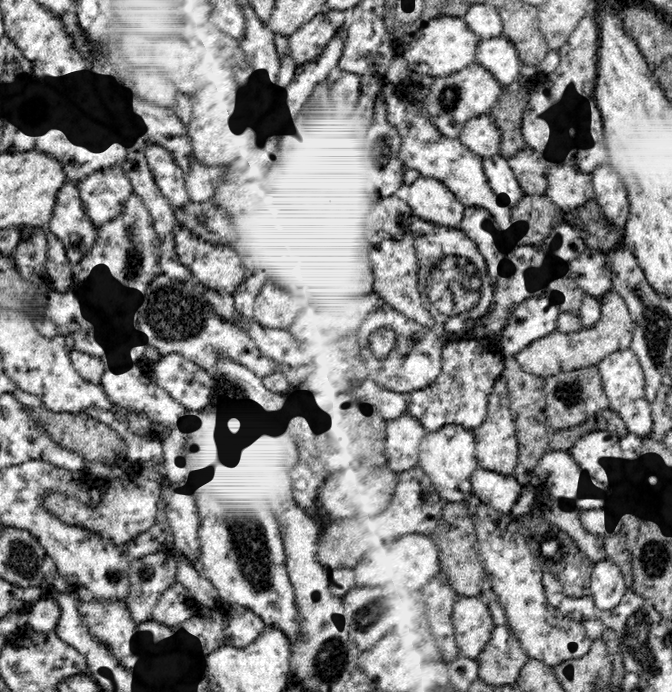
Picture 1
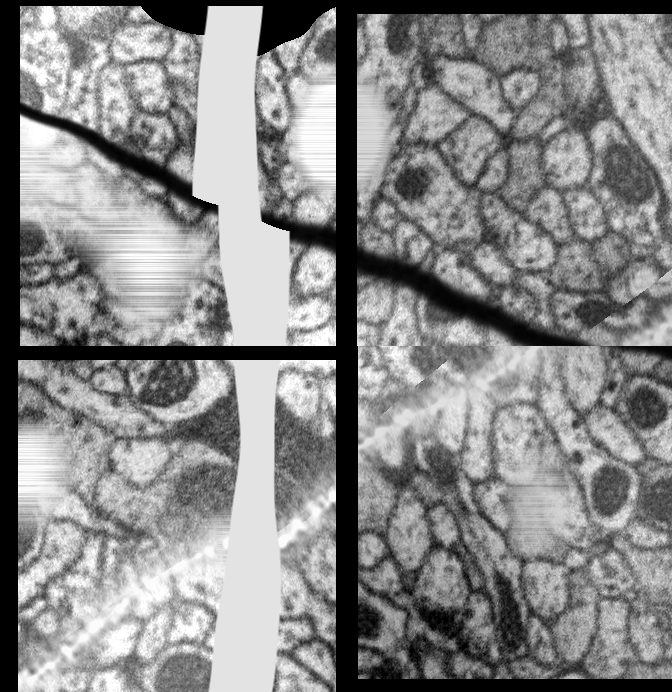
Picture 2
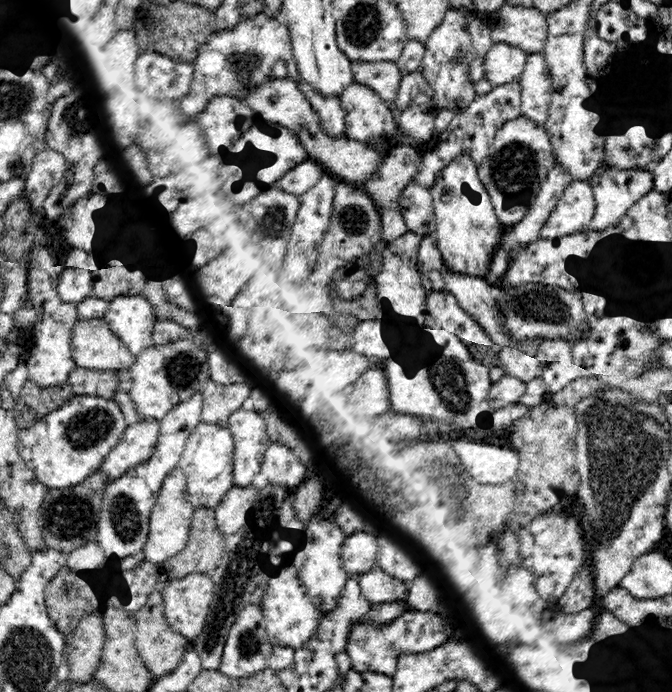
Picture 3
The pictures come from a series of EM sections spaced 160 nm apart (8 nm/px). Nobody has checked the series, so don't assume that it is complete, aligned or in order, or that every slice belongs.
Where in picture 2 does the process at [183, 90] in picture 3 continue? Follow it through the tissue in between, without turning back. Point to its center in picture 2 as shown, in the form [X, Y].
[520, 85]

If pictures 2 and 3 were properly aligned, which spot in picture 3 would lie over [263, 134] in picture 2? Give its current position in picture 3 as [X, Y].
[445, 109]

